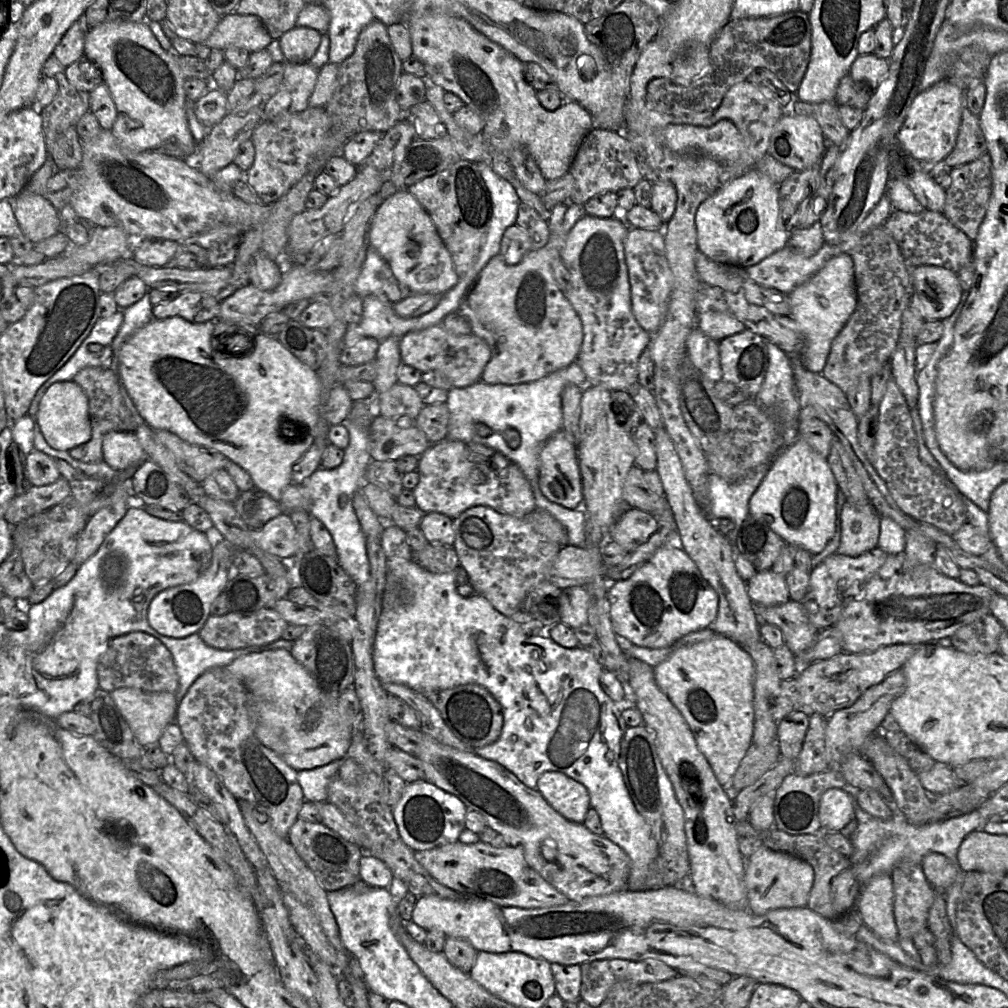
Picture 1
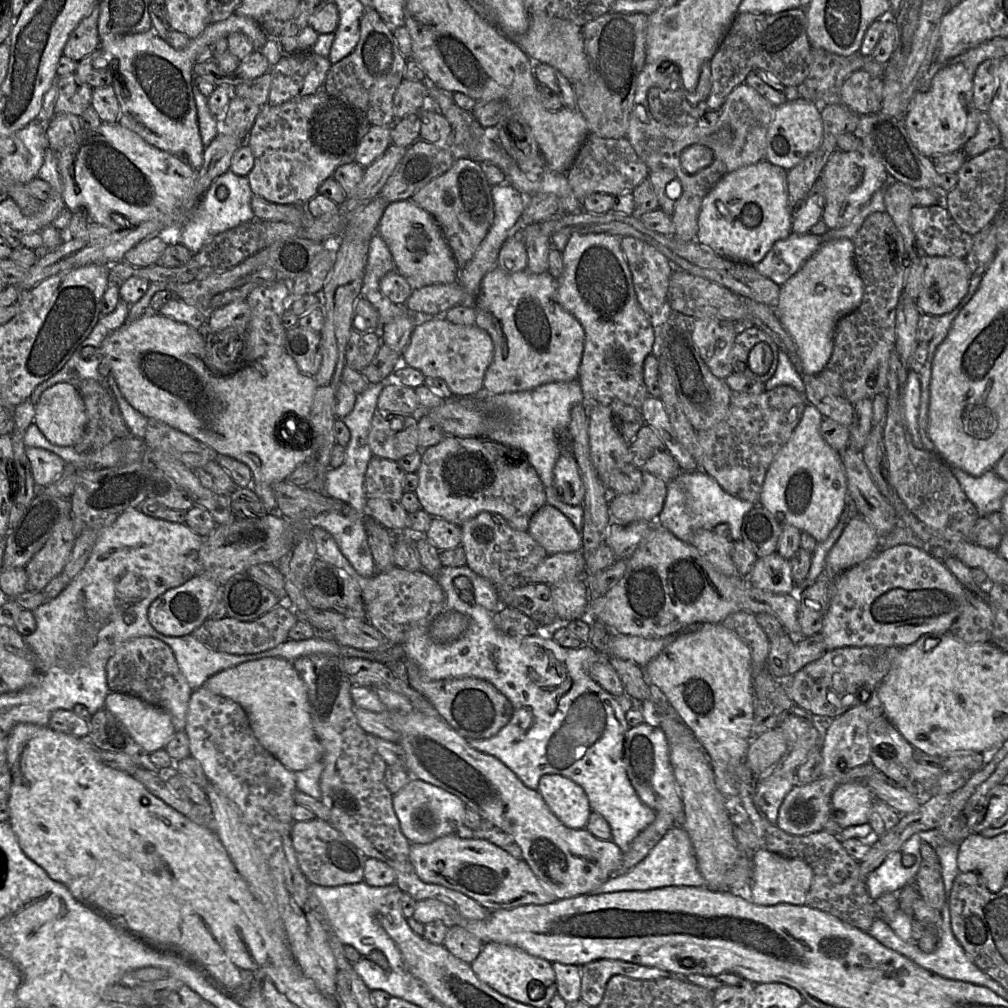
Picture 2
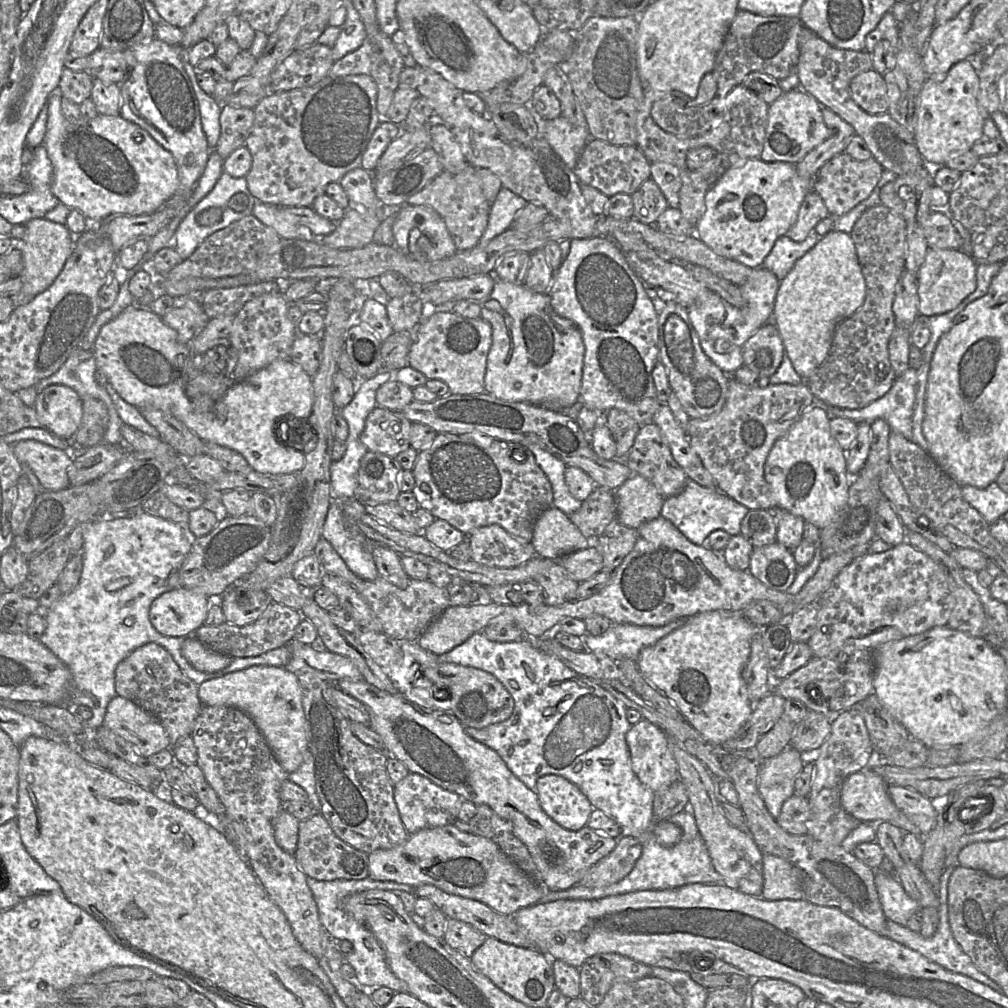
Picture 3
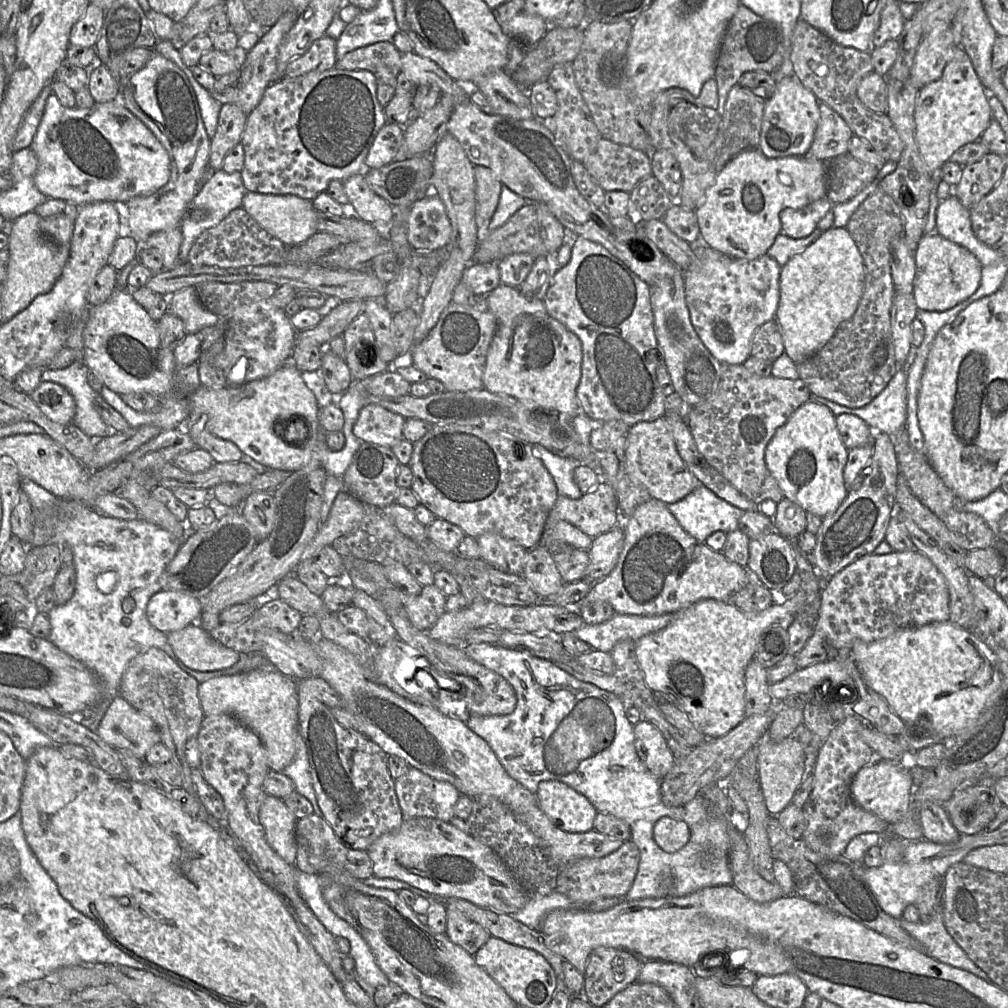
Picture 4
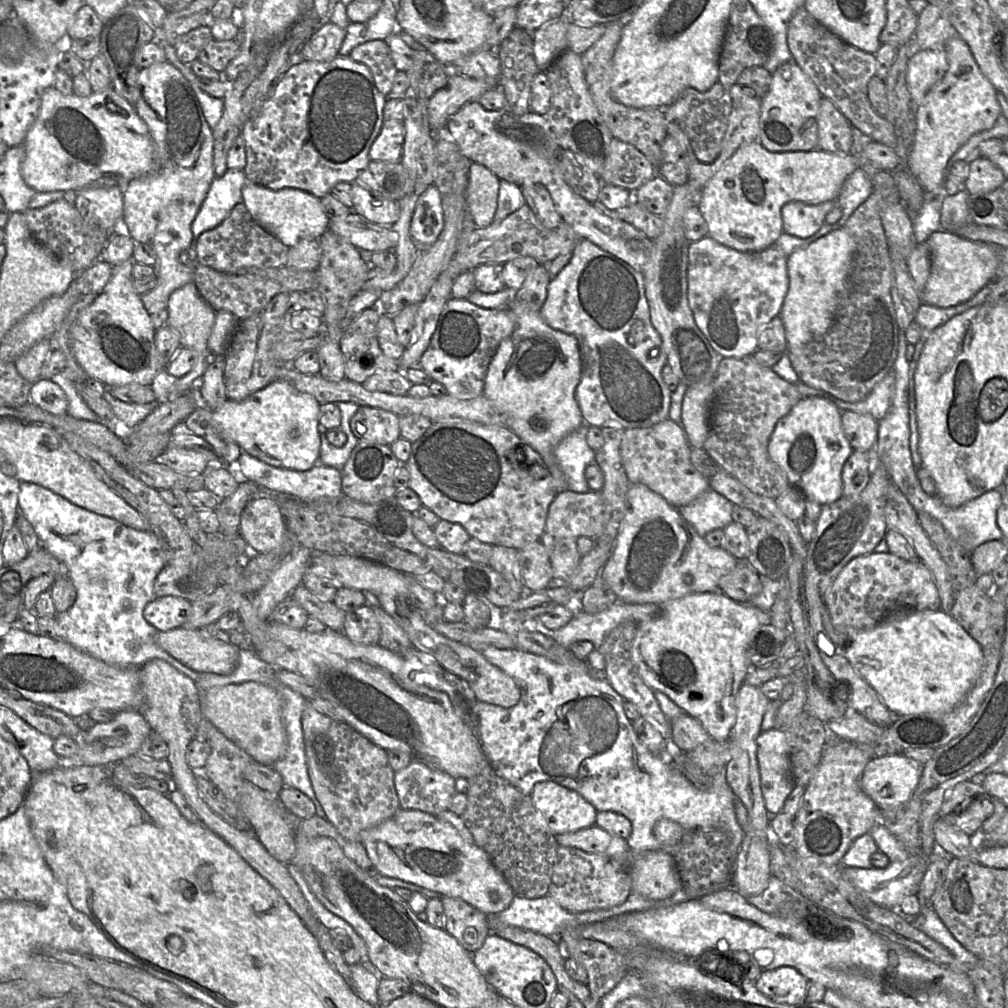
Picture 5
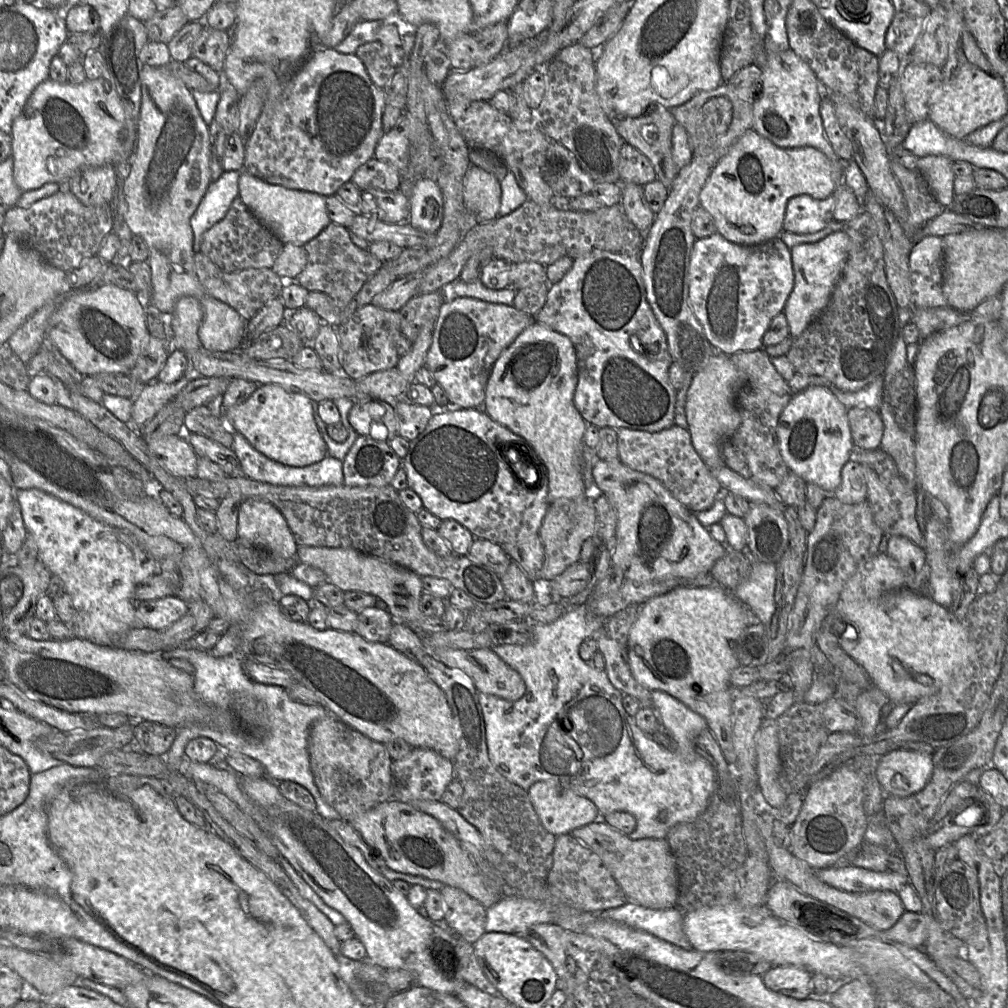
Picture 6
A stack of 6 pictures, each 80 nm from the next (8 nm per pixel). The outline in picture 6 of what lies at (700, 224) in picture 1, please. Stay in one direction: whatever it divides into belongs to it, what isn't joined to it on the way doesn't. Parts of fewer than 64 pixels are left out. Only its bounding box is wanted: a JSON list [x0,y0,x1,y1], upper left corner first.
[700,128,847,246]

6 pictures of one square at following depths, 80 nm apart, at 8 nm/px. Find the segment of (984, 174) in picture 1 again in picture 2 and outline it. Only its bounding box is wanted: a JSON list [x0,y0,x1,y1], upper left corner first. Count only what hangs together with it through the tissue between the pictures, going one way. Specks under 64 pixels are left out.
[938,146,1007,236]

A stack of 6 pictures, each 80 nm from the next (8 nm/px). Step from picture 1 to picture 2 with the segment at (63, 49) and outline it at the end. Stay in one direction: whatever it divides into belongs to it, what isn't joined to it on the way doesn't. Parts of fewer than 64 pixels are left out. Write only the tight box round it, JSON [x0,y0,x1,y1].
[63,3,101,61]

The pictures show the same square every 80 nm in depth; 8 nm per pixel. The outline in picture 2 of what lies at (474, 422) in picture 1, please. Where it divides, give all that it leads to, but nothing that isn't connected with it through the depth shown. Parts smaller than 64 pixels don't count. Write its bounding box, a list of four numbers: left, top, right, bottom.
[485,380,585,534]

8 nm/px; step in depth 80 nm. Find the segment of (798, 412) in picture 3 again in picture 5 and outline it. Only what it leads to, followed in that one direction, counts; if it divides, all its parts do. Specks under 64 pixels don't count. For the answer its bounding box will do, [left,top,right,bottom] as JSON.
[703,355,803,499]

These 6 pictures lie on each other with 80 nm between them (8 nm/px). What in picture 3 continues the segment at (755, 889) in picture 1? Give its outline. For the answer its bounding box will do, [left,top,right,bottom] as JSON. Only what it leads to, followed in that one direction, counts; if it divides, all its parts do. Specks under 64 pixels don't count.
[763,854,804,899]

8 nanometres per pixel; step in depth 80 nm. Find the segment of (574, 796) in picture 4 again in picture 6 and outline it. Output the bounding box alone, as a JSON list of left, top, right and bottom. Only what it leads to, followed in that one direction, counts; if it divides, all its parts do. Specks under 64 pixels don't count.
[528,781,600,836]

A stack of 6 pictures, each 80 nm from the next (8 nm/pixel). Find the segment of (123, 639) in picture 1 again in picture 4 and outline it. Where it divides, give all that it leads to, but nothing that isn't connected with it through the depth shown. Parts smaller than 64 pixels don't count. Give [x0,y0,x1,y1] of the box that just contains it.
[119,647,204,795]

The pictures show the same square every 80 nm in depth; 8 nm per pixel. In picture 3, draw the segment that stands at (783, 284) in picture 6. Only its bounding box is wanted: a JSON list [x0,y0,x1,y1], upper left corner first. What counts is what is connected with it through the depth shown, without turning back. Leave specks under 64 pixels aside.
[688,266,780,375]

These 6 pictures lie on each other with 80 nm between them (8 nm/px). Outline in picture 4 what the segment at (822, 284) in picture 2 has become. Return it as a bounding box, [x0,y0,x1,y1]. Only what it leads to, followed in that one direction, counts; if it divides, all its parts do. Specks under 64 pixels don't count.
[774,228,865,365]

